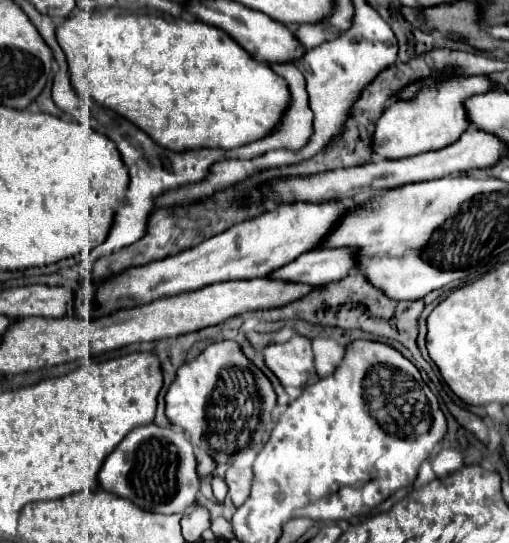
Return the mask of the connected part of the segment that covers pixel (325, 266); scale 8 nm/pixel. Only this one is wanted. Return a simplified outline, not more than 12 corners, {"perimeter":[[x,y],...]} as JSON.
{"perimeter":[[354,249],[308,251],[274,271],[312,287],[356,267]]}

